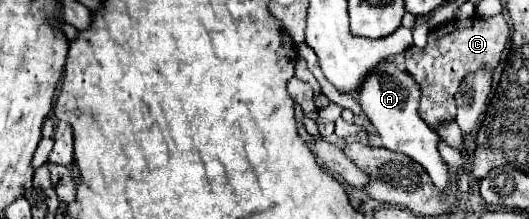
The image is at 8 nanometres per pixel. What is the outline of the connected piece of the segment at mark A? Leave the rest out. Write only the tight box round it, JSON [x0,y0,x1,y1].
[358,59,450,193]

